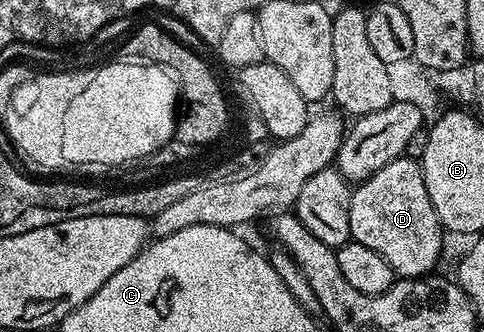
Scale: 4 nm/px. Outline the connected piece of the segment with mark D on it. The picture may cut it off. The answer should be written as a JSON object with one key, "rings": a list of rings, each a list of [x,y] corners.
{"rings":[[[409,157],[390,161],[378,173],[365,179],[352,192],[350,236],[355,242],[374,249],[402,279],[418,279],[435,272],[445,232],[436,216],[430,193],[426,193],[424,168]]]}

